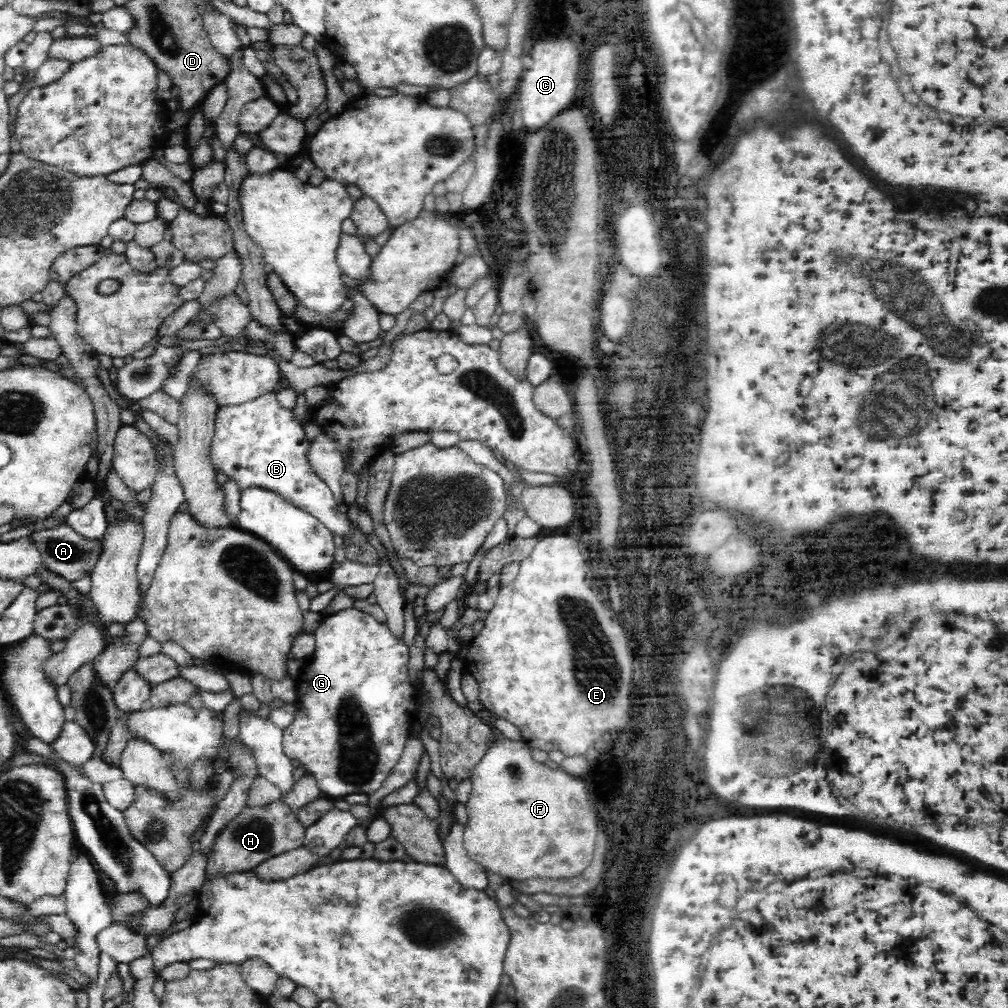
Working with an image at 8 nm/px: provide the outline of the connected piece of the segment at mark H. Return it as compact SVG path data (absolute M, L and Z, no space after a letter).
M270 802L268 806L242 806L242 812L228 822L228 826L214 838L210 854L206 858L205 878L218 874L234 874L235 871L252 871L261 862L303 846L305 826L297 819L296 811L282 802Z

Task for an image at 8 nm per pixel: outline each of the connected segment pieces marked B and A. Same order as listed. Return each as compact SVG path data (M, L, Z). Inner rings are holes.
M273 389L267 391L266 394L259 395L258 398L251 399L250 402L231 403L226 408L218 410L214 420L215 432L210 442L210 462L214 465L214 469L234 479L241 491L258 487L282 495L282 498L294 503L298 508L317 518L324 526L329 527L332 534L342 536L343 547L348 548L352 540L352 531L350 531L346 512L336 504L335 500L332 500L328 485L316 476L308 464L306 453L310 440L304 435L302 428L304 422L294 419L294 410L286 410L278 404L275 392Z
M61 523L54 528L34 531L29 535L29 539L41 554L44 566L68 581L78 580L89 575L97 563L103 547L102 538L86 540L76 534L66 523Z

